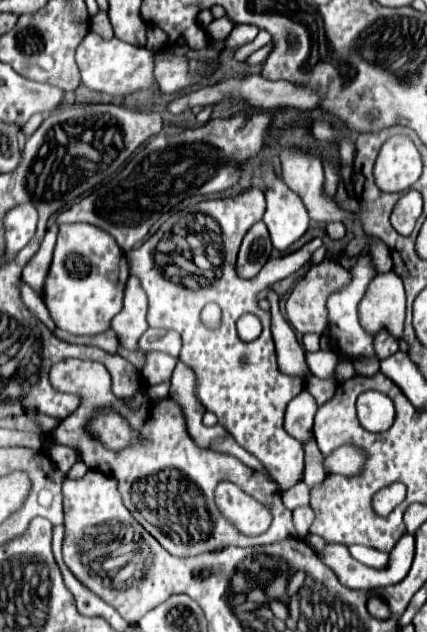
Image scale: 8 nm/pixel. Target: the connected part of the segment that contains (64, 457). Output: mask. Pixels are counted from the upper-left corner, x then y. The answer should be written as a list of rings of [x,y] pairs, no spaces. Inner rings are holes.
[[[54,444],[50,448],[50,456],[63,473],[67,473],[69,467],[75,463],[75,451],[64,445]]]

